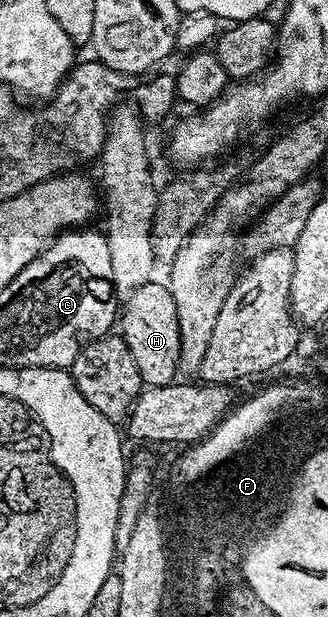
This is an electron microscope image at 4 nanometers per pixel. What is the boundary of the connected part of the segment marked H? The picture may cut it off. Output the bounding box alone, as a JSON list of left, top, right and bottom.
[120,280,180,386]

